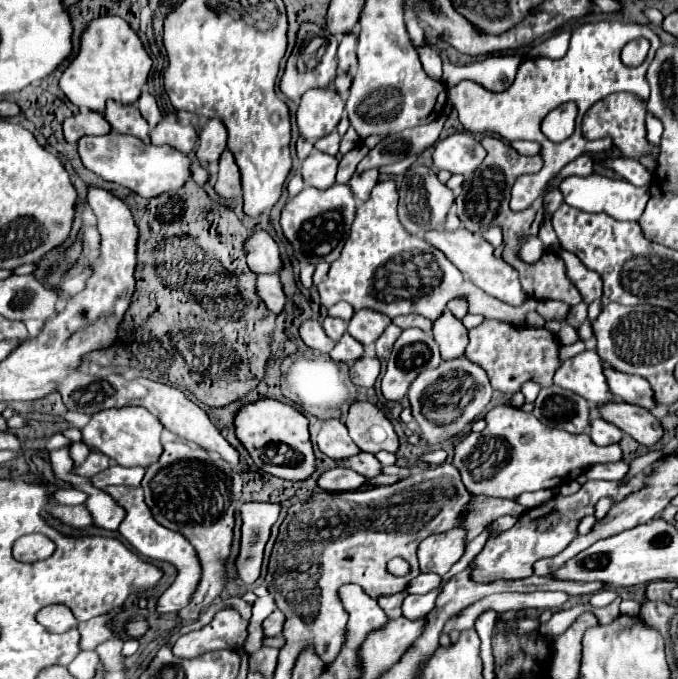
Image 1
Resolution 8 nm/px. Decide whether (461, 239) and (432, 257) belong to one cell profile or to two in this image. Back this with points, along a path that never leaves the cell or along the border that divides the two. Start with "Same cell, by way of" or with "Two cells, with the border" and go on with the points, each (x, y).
Two cells, with the border (424, 236), (431, 245), (445, 253), (447, 259), (461, 271), (464, 278), (474, 283), (478, 288), (483, 289), (487, 295), (508, 304)

